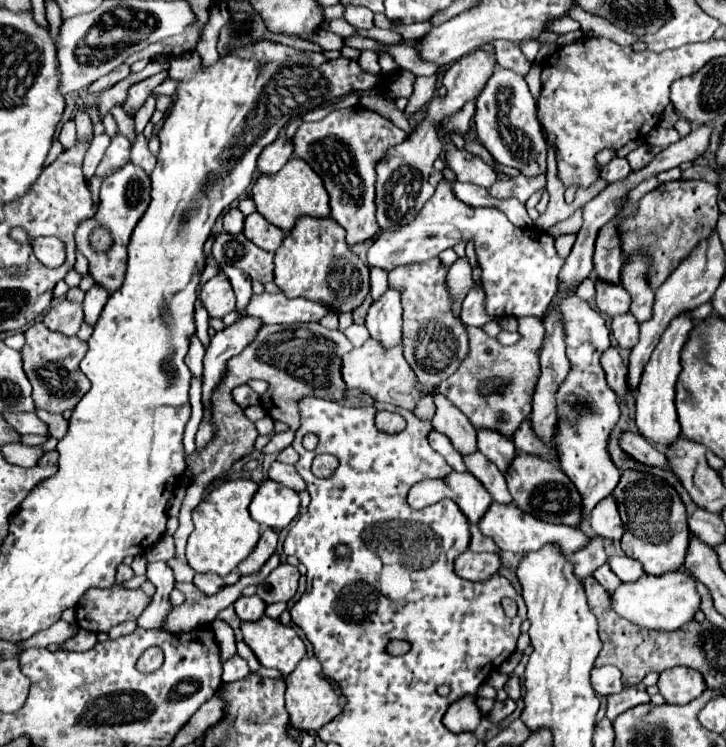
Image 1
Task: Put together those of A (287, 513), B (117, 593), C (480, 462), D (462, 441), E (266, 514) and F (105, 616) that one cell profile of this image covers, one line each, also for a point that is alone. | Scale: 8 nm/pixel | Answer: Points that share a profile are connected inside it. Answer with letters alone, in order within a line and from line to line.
A E
B F
C
D

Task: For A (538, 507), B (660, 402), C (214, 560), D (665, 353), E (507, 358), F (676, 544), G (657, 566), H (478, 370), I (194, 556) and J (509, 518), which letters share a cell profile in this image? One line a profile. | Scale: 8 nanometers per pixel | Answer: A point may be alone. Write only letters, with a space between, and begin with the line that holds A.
A
B D
C I
E H
F G
J

